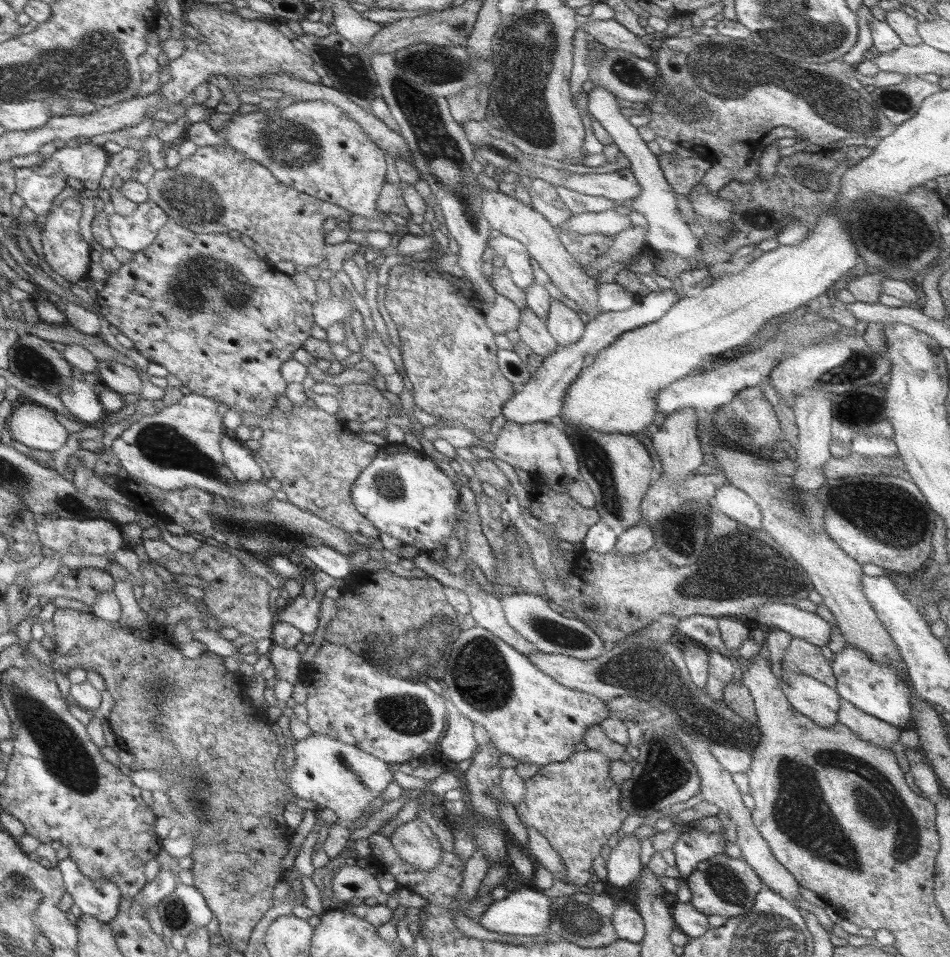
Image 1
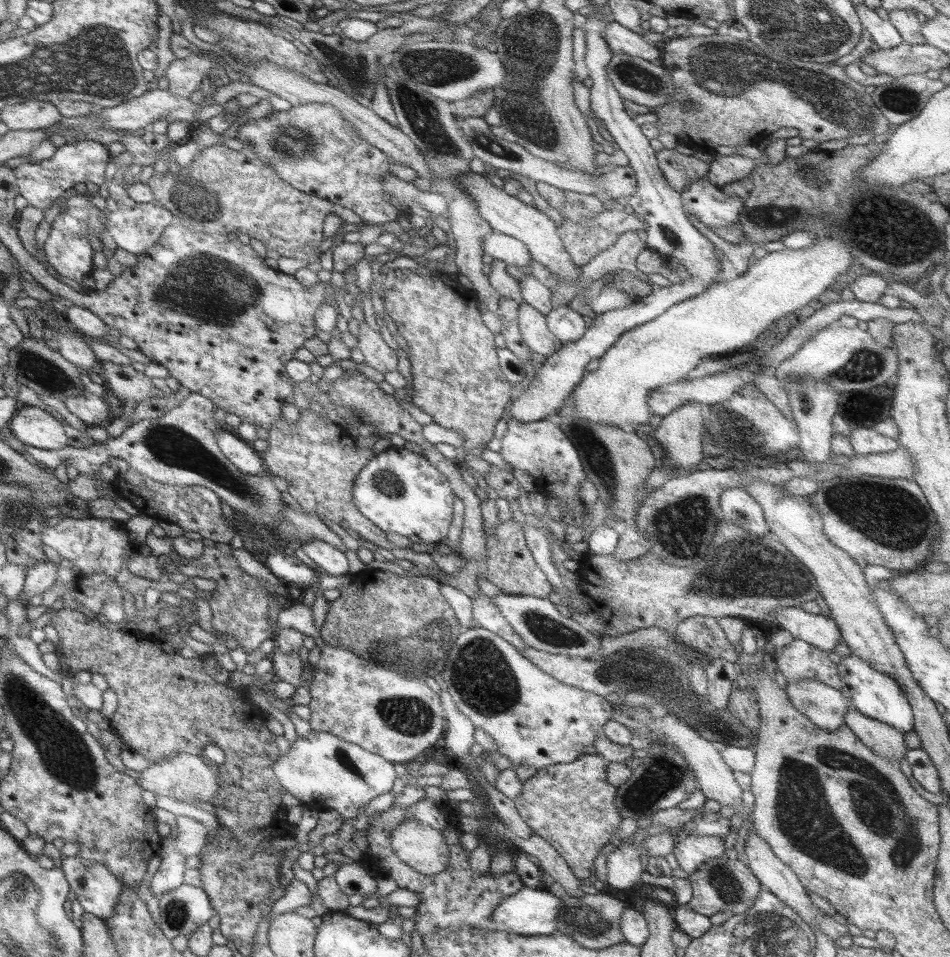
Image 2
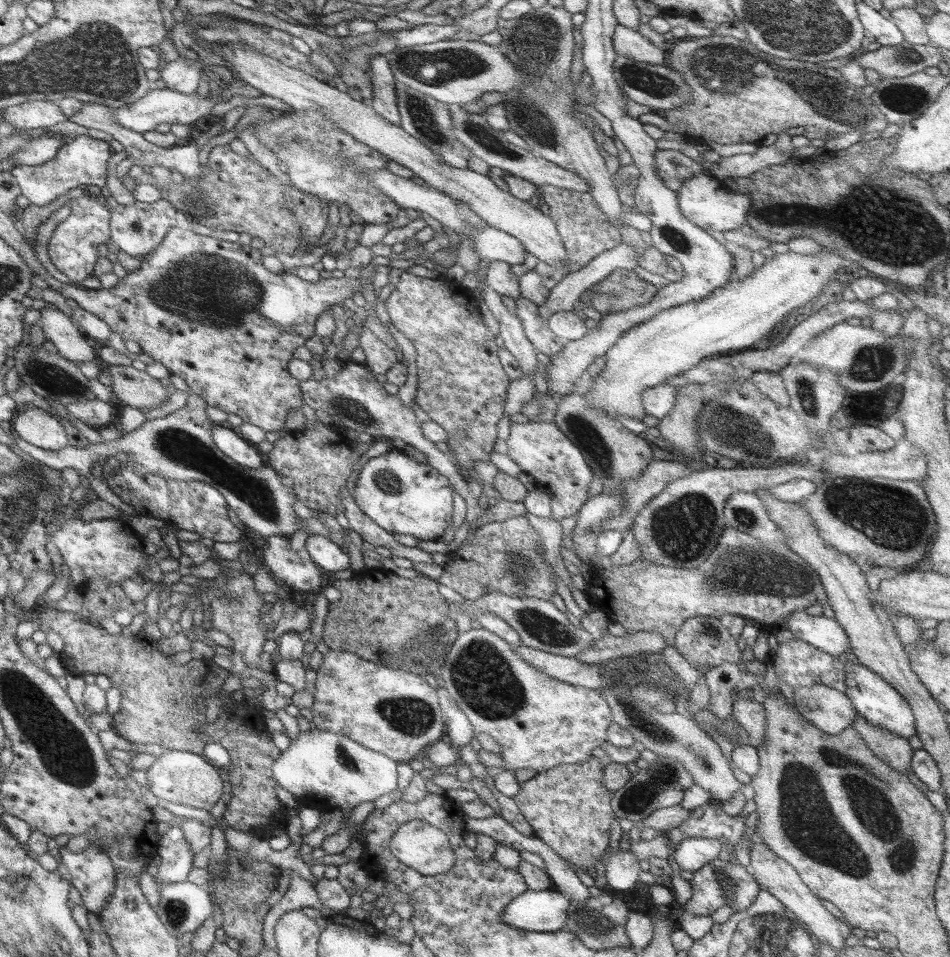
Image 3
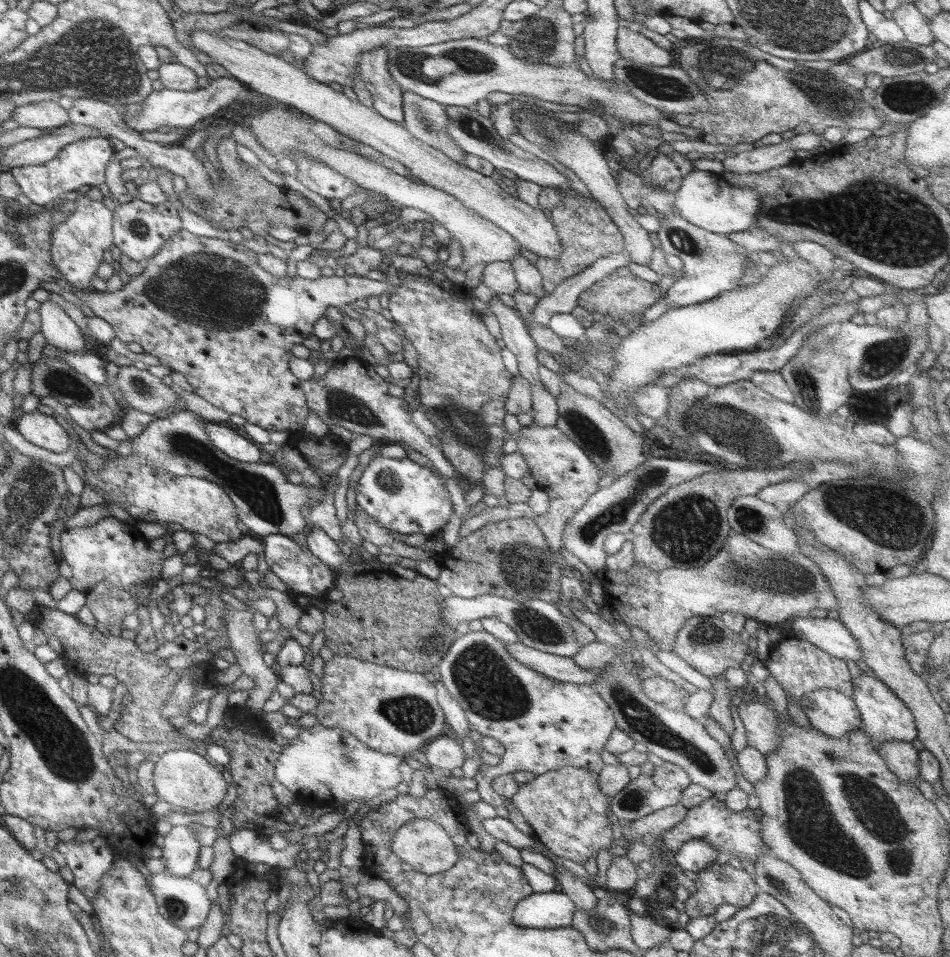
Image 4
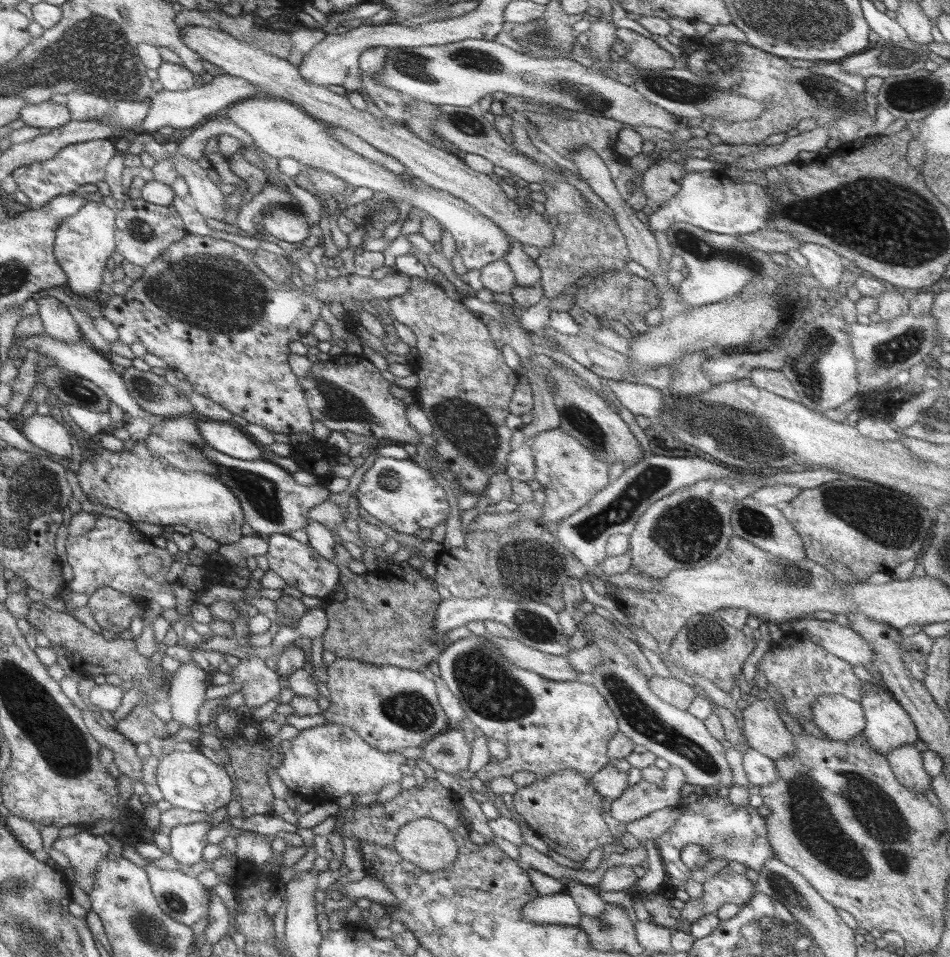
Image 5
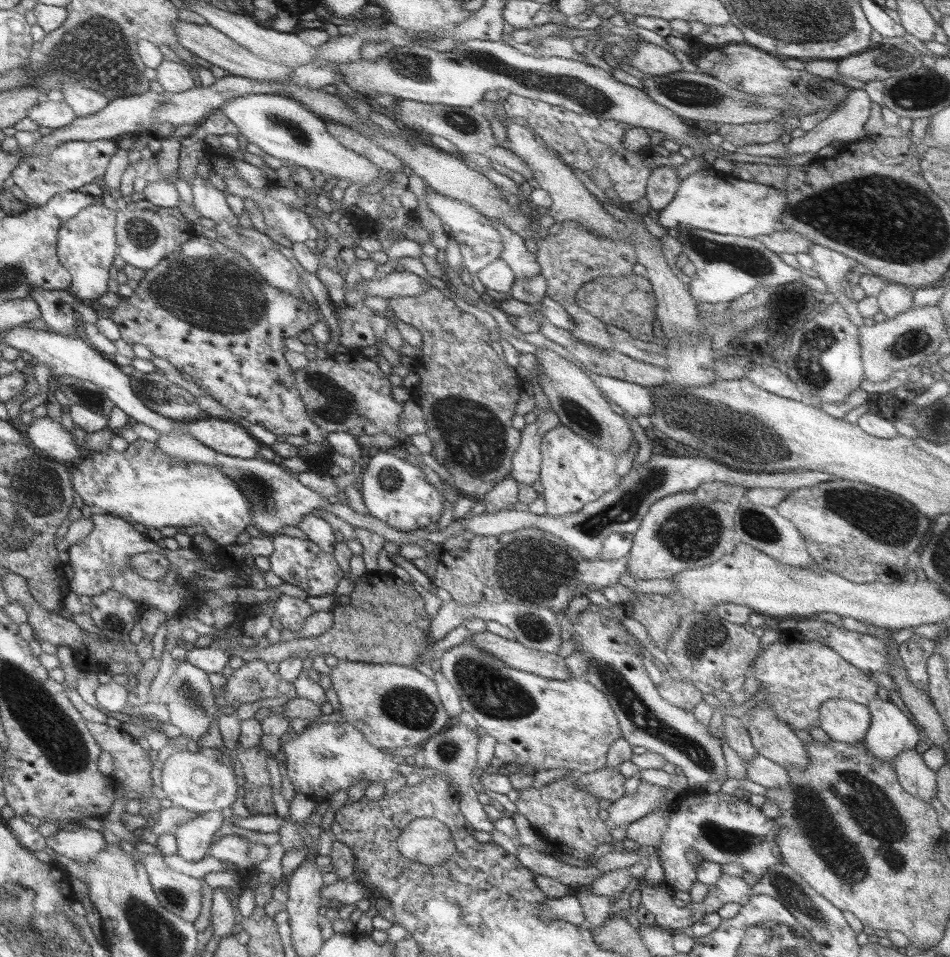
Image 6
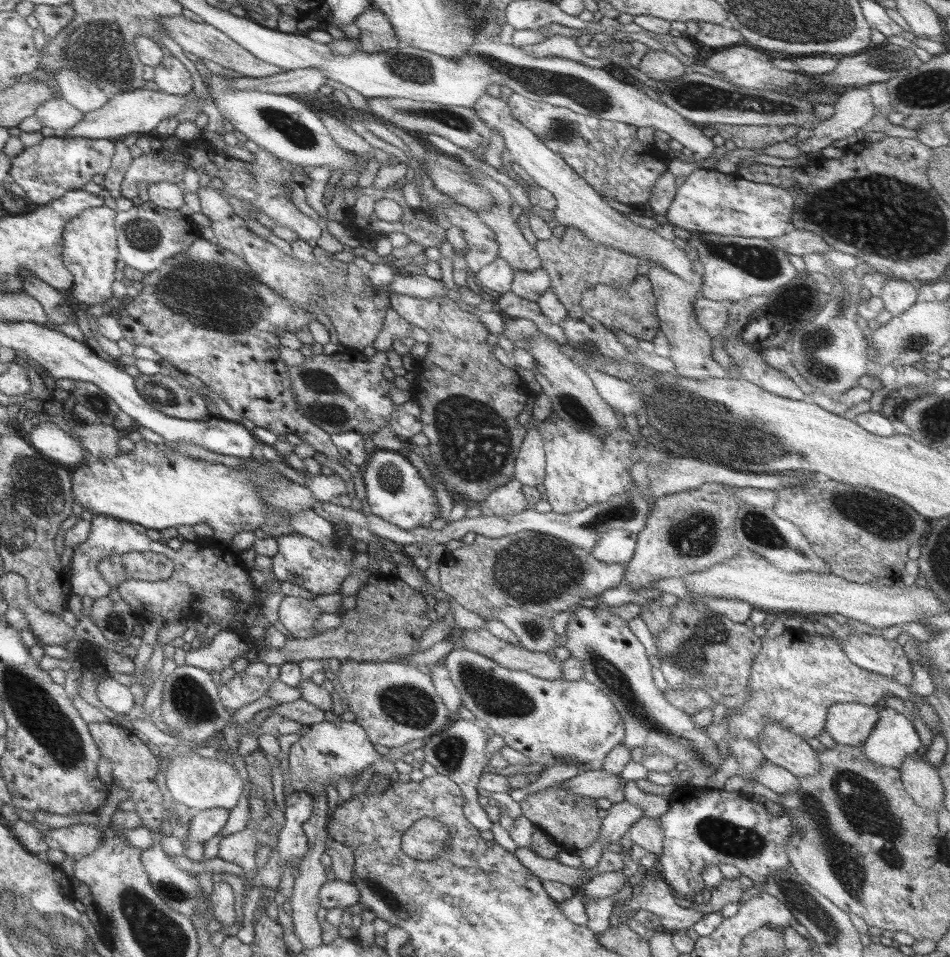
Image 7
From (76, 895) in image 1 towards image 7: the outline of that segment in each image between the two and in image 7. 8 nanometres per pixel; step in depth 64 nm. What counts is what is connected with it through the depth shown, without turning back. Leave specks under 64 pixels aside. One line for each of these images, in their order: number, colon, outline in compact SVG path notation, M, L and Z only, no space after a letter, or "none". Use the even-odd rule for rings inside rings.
2: M71 856L63 858L61 872L85 914L93 914L103 922L113 914L123 884L105 866L87 868L77 856Z
3: M85 848L83 852L71 854L61 850L61 864L71 876L69 884L81 894L81 906L87 914L103 912L109 896L115 888L115 868L99 848Z
4: M101 838L93 842L59 842L57 852L65 858L65 868L73 874L71 886L75 886L87 902L93 906L107 870L113 864L113 850Z
5: M81 830L77 836L57 838L53 842L53 848L67 858L75 874L73 878L75 886L79 886L85 894L89 894L99 864L109 856L109 846L103 840L103 836L91 836L87 834L87 830Z
6: M75 826L71 832L57 832L47 838L47 846L73 864L89 864L107 846L107 842L103 840L103 834Z
7: M85 824L57 828L43 834L45 846L49 846L51 850L61 850L65 856L75 856L75 860L91 854L103 838L105 836L97 828Z

